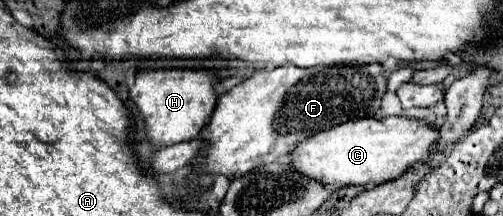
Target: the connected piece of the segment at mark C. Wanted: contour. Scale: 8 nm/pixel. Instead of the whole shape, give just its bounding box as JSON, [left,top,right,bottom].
[288,117,440,187]

